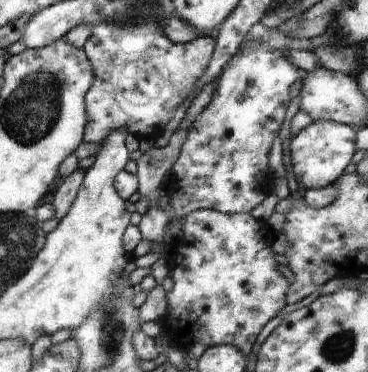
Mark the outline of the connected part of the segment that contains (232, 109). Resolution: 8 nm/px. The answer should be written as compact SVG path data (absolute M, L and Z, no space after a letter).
M254 33L226 64L209 106L205 107L193 126L187 130L181 154L172 166L175 176L179 176L179 186L183 190L183 196L171 196L169 200L177 219L181 220L191 212L201 209L217 210L225 214L250 213L267 198L272 171L269 168L269 150L282 128L281 122L287 110L285 104L291 102L291 88L299 78L299 70L287 58L287 51L289 50L272 50L269 44L255 39Z

